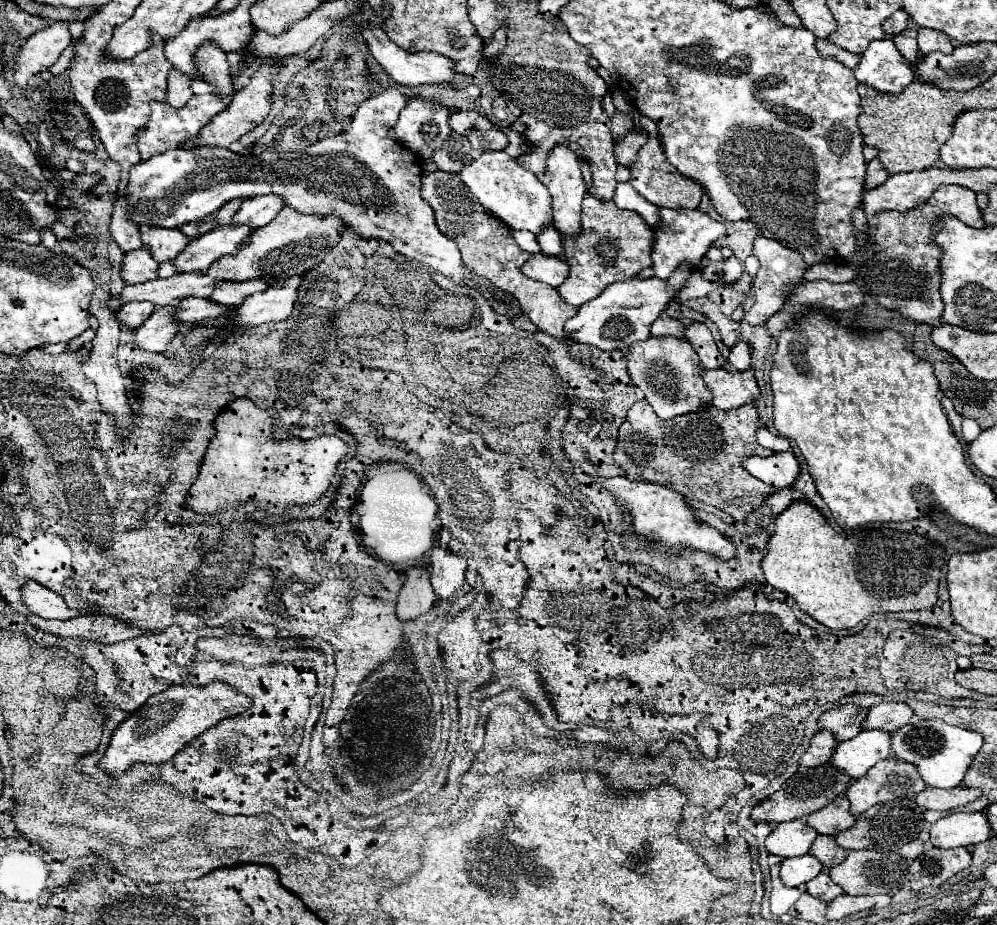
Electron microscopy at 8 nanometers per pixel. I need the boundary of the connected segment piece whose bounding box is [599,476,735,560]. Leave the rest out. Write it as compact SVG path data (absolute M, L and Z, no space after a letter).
M625 476L609 478L609 480L599 478L599 484L603 488L607 488L615 496L617 504L625 506L627 512L635 518L635 532L627 532L627 536L625 536L625 544L629 548L641 548L641 544L647 538L647 546L657 558L677 556L673 552L675 548L691 548L691 550L709 552L721 560L729 560L735 556L735 550L733 550L735 546L725 536L721 536L715 528L695 522L693 512L691 512L689 504L685 502L685 498L681 494L677 494L675 490L671 490L669 486L649 484L649 482L633 482L633 480L627 480Z

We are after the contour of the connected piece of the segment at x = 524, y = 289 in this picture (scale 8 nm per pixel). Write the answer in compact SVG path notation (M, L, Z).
M423 172L421 176L423 188L421 196L433 206L435 210L435 222L447 238L457 242L457 248L461 250L461 260L465 262L465 268L473 276L485 278L489 284L495 286L497 294L505 294L505 298L517 298L517 304L521 306L521 314L527 316L539 332L545 332L549 336L555 336L559 340L565 340L563 324L565 320L573 318L577 314L577 308L565 304L565 300L557 294L555 288L531 280L521 272L521 266L531 258L529 252L523 252L509 234L509 228L503 228L497 218L489 216L485 208L465 190L465 184L457 174L447 172Z

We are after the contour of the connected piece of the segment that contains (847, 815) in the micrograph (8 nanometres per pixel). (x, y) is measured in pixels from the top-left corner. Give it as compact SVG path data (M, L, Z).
M841 794L833 802L829 802L825 808L813 812L807 816L807 824L815 828L819 834L837 836L839 832L851 828L855 824L855 816L849 812L849 800Z

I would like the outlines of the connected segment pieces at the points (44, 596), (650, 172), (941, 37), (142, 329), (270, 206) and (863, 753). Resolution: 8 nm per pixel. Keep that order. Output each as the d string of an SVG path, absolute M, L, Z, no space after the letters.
M27 582L23 586L23 602L31 614L37 614L41 618L67 620L67 618L77 618L77 616L89 614L89 610L69 608L57 592L49 590L37 582Z
M641 117L641 127L648 131L649 140L647 144L639 150L637 154L637 162L635 166L631 166L631 186L643 196L647 198L649 202L653 202L655 206L665 206L665 208L689 208L689 210L695 210L701 202L701 196L703 196L703 188L689 180L689 178L683 178L681 174L675 174L675 168L671 166L671 162L665 158L663 154L663 148L657 140L657 127L653 120L648 117Z
M919 28L919 50L923 54L929 54L929 52L949 54L953 52L953 46L949 42L949 36L931 28Z
M175 306L155 308L155 312L135 330L137 344L147 352L165 352L179 328L181 322L175 318Z
M277 194L243 200L241 208L231 218L231 224L249 224L253 228L261 228L261 226L269 224L281 212L283 206L285 206L285 202Z
M863 730L853 740L839 742L831 762L851 778L861 778L867 774L871 766L889 756L891 756L891 732Z

